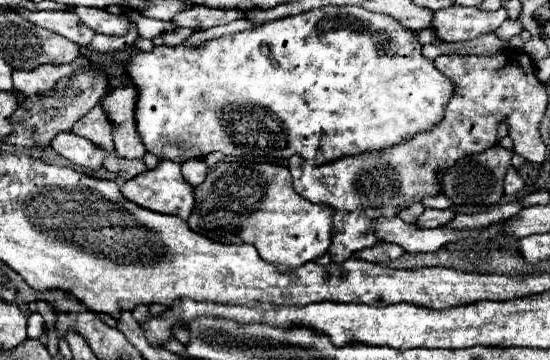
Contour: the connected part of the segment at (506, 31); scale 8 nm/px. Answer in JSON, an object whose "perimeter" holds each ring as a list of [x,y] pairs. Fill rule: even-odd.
{"perimeter":[[[506,20],[504,24],[502,24],[502,28],[498,28],[498,32],[496,32],[496,36],[500,38],[500,40],[510,40],[512,36],[516,36],[516,34],[520,34],[522,32],[522,24],[520,24],[520,20]]]}

